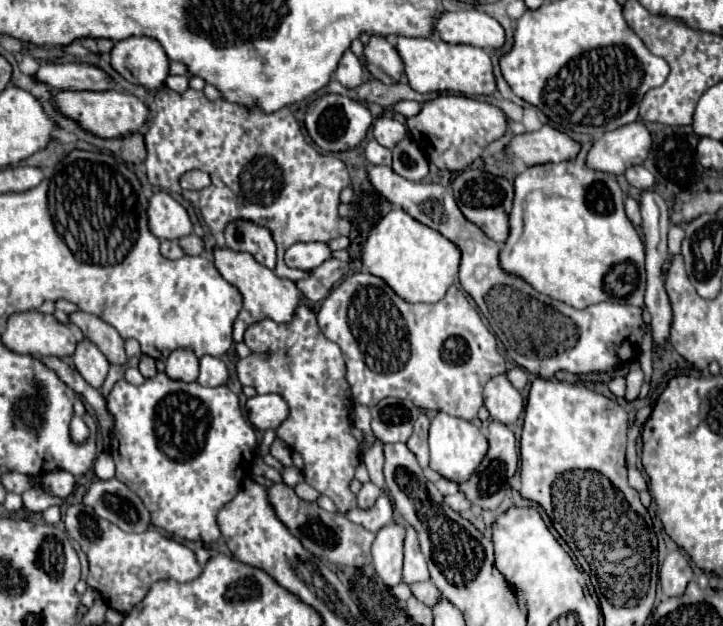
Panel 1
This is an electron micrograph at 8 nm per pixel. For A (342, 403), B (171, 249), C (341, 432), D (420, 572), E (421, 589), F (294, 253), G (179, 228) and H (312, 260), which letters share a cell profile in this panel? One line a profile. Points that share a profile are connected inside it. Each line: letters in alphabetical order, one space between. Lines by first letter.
A C
B
D
E
F H
G

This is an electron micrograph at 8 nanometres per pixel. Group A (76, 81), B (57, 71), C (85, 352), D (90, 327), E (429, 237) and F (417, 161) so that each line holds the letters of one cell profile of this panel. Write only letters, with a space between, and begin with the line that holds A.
A B
C
D
E
F

